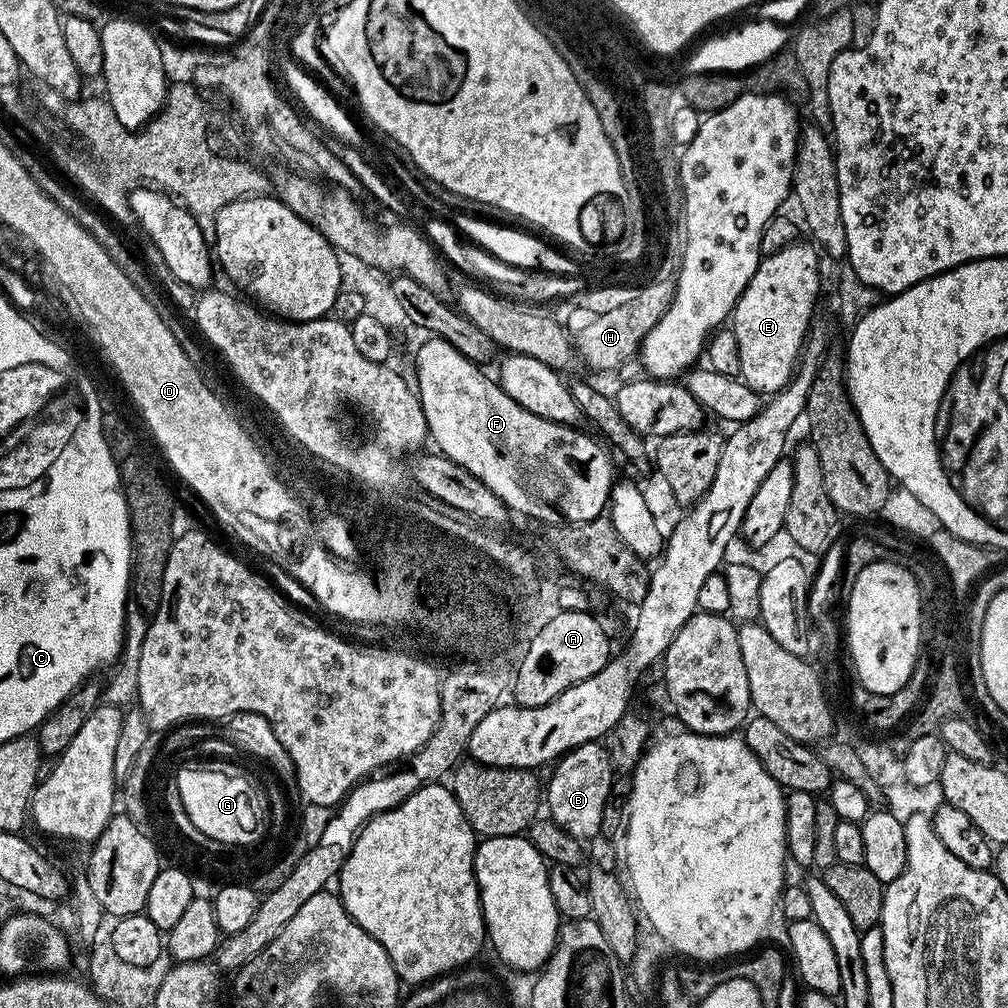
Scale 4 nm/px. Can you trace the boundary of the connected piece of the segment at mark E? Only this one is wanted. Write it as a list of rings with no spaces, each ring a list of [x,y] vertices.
[[[797,242],[786,246],[786,250],[778,250],[778,254],[763,257],[730,317],[731,323],[736,323],[738,354],[742,354],[739,379],[761,394],[781,392],[792,381],[804,341],[814,323],[812,315],[820,296],[822,256],[808,244]]]

